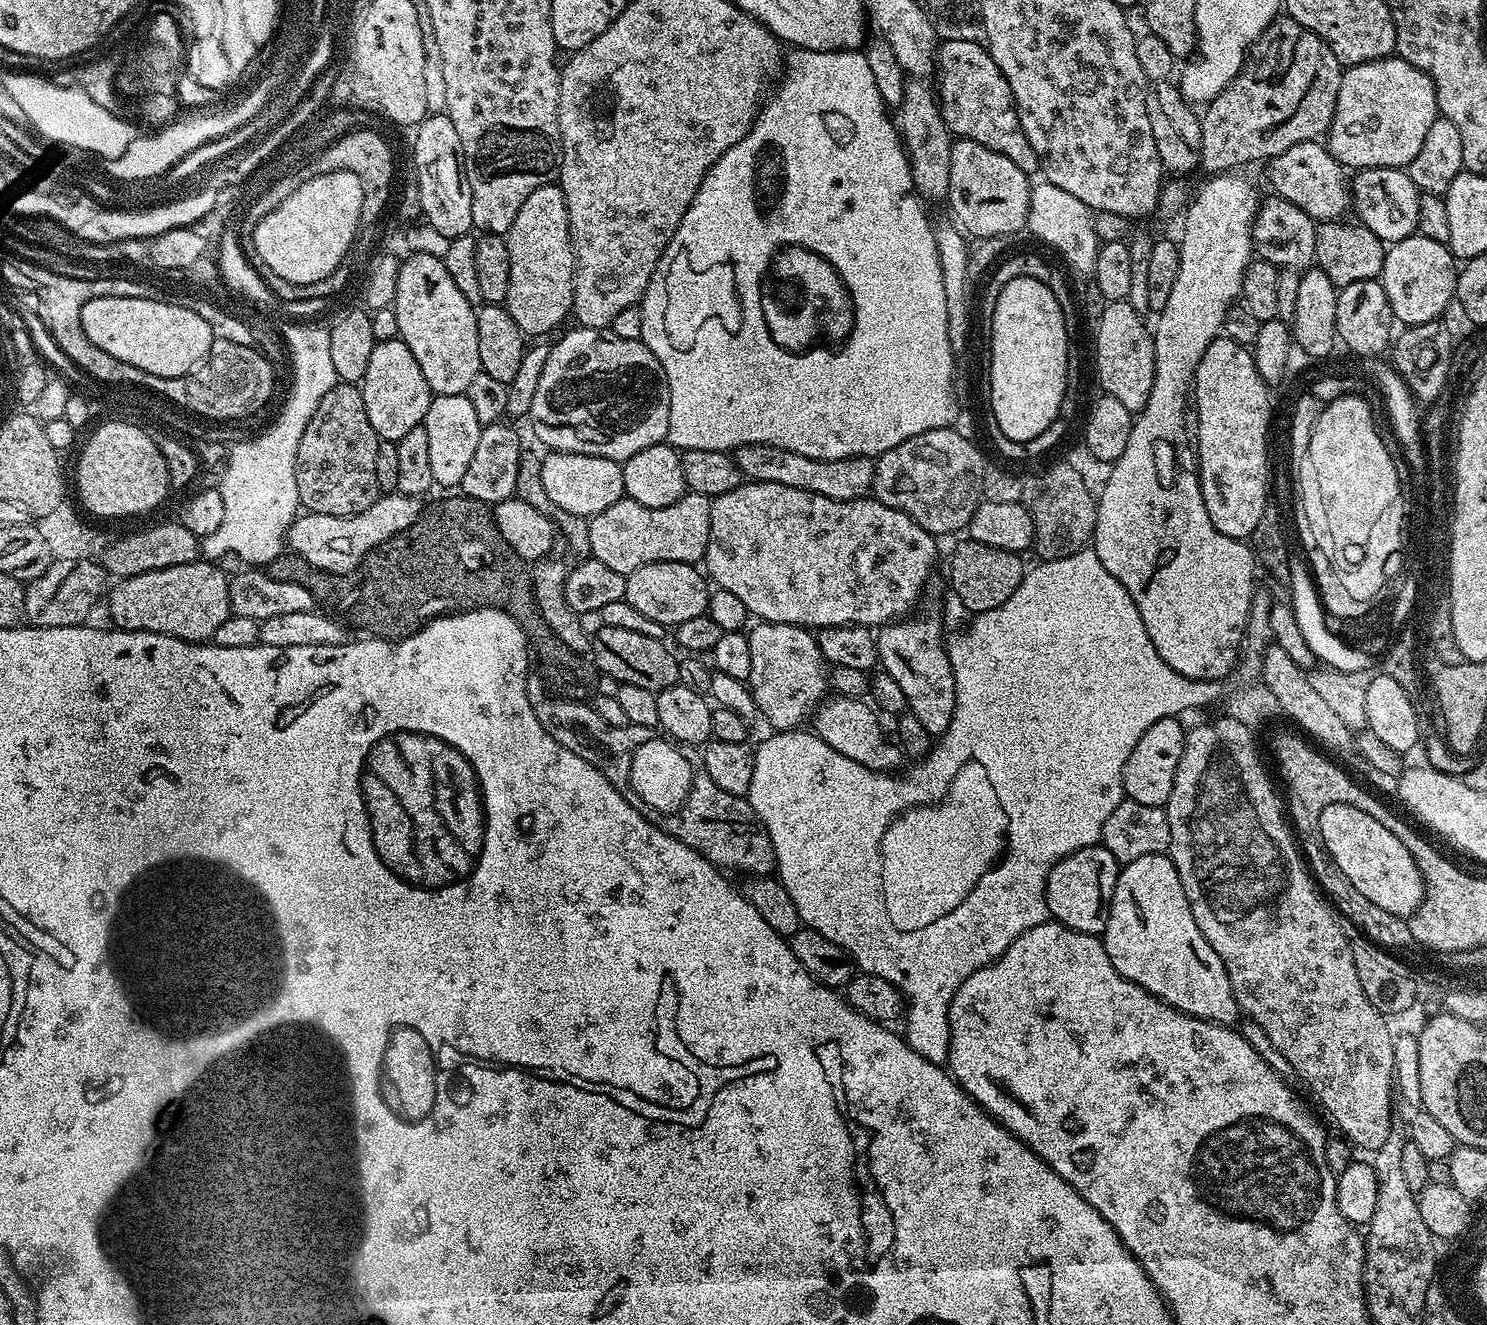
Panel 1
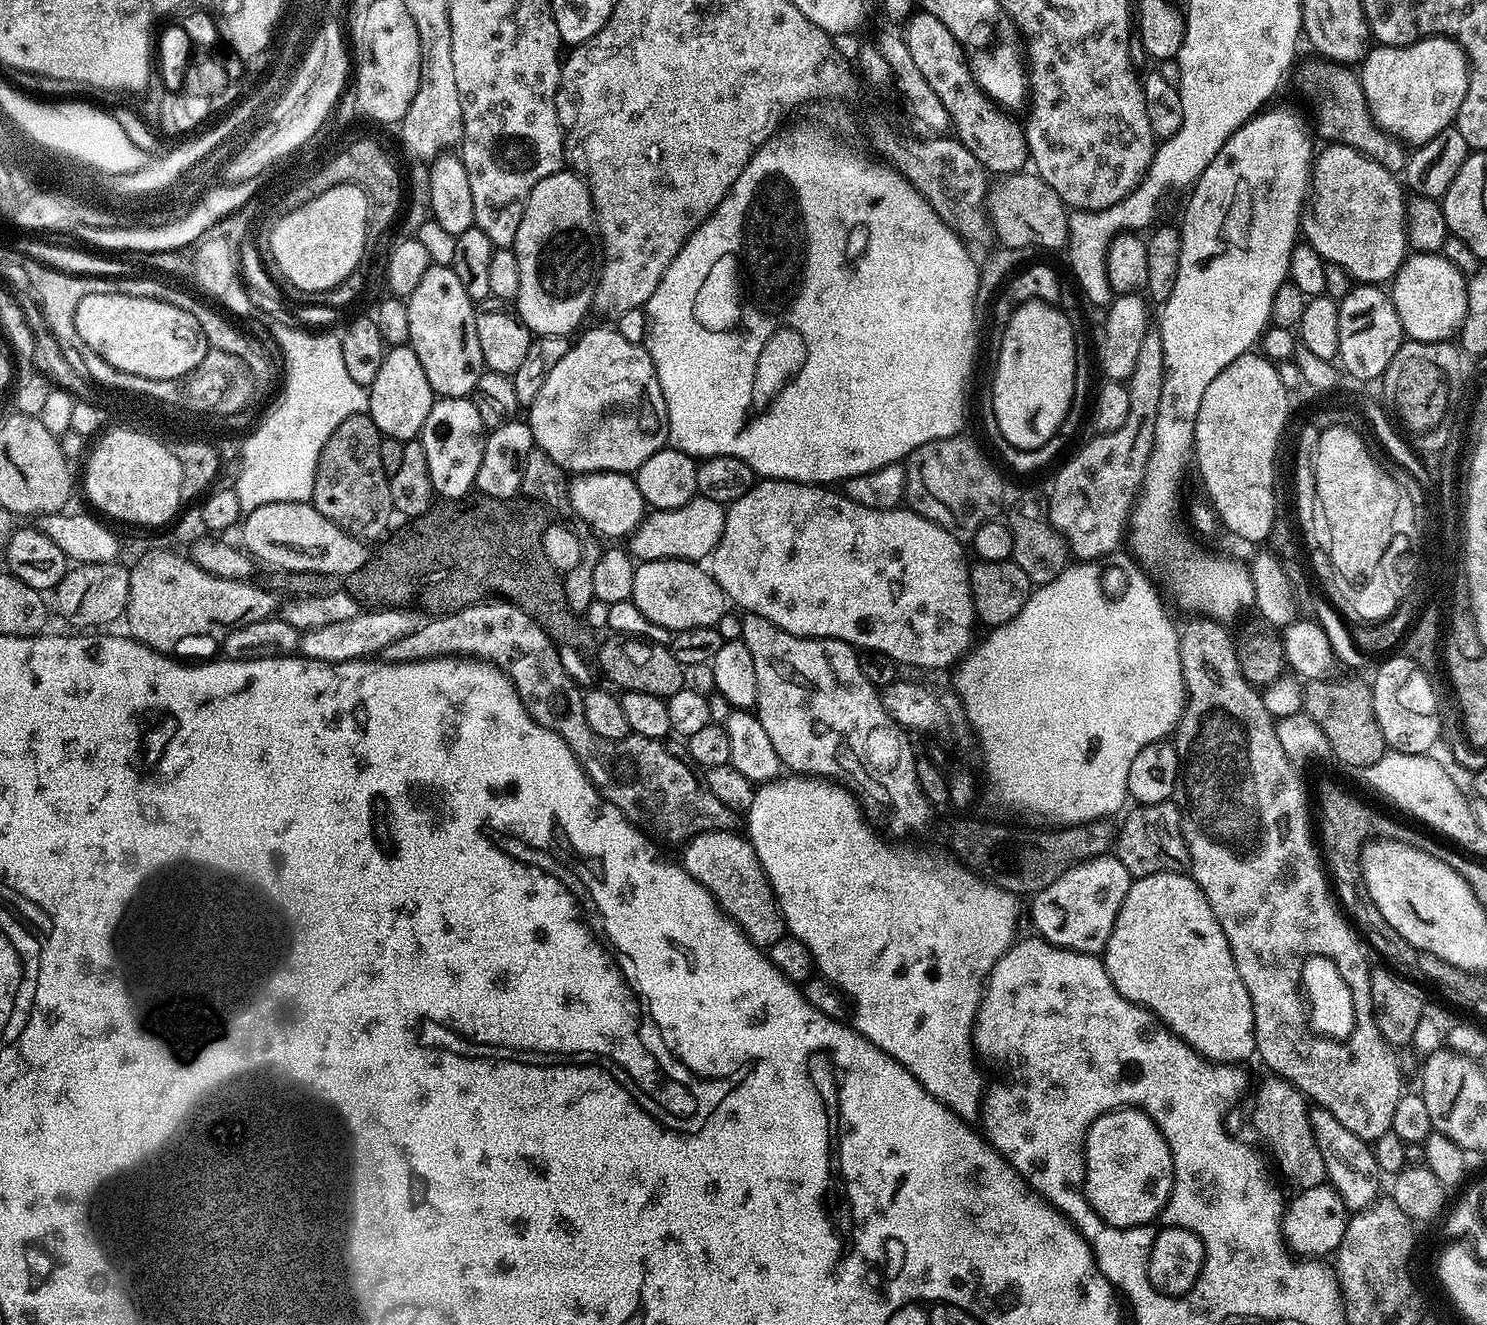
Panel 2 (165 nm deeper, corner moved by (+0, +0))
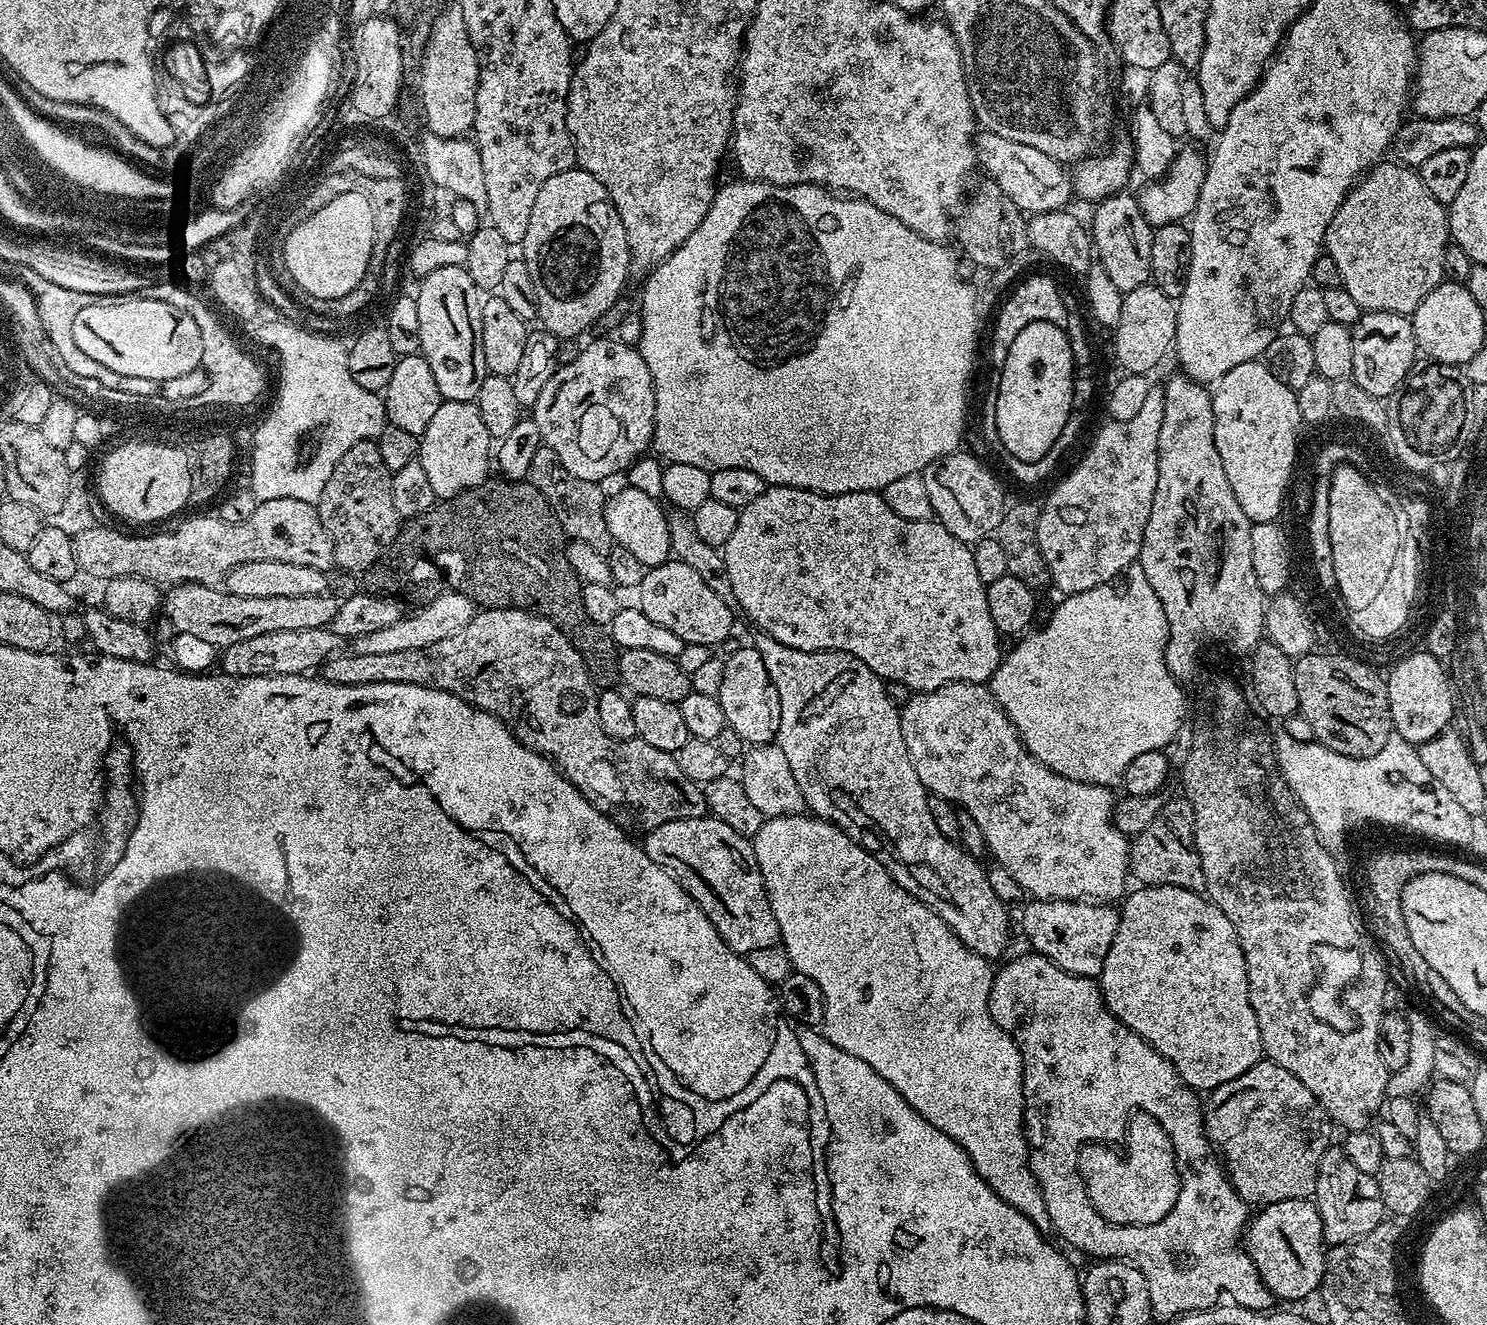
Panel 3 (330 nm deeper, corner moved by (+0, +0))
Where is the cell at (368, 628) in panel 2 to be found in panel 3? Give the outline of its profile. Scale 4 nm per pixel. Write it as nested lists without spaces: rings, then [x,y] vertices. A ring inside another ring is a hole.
[[[443,590],[429,604],[421,606],[417,612],[401,615],[398,622],[391,626],[382,626],[382,630],[374,630],[370,634],[362,634],[351,641],[351,651],[358,654],[394,654],[394,650],[418,650],[422,646],[434,646],[434,642],[442,642],[442,638],[450,638],[450,634],[458,634],[462,626],[466,626],[476,615],[477,605],[472,603],[466,594]]]

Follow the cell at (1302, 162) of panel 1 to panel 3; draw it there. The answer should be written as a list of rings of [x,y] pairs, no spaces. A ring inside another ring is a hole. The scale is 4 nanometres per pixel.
[[[1381,162],[1369,168],[1360,177],[1356,185],[1346,193],[1342,206],[1338,206],[1334,218],[1328,224],[1328,229],[1324,235],[1323,251],[1330,258],[1334,258],[1334,263],[1338,265],[1338,271],[1342,273],[1342,287],[1348,291],[1350,298],[1354,298],[1354,302],[1360,309],[1364,312],[1393,312],[1411,317],[1413,310],[1418,306],[1418,302],[1422,302],[1422,298],[1426,294],[1430,294],[1430,290],[1445,279],[1443,254],[1450,245],[1448,209],[1442,202],[1438,202],[1438,198],[1434,198],[1434,194],[1430,194],[1430,190],[1426,190],[1426,182],[1422,182],[1419,171],[1415,167],[1405,166],[1399,162],[1388,163]]]

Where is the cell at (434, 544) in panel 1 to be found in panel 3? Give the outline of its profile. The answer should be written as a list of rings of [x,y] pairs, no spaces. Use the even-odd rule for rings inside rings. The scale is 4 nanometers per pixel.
[[[489,478],[483,484],[462,490],[462,494],[454,494],[445,500],[437,499],[436,505],[430,510],[426,510],[422,514],[413,516],[401,527],[400,533],[394,538],[394,542],[387,550],[380,555],[378,562],[374,562],[374,566],[369,568],[366,573],[366,579],[369,580],[371,587],[377,593],[386,596],[399,597],[403,588],[408,588],[412,584],[412,580],[416,584],[420,584],[423,580],[428,580],[431,576],[441,576],[445,580],[447,587],[453,592],[461,592],[466,594],[466,598],[470,598],[472,603],[481,609],[486,608],[517,608],[523,612],[533,612],[536,616],[546,618],[550,622],[554,622],[554,626],[558,626],[558,630],[562,630],[562,634],[566,634],[566,638],[570,638],[570,642],[578,650],[578,654],[582,654],[584,664],[588,668],[588,675],[591,676],[593,684],[597,689],[611,689],[618,680],[618,649],[608,628],[598,626],[594,622],[590,622],[589,616],[586,614],[586,606],[582,606],[582,581],[579,576],[574,574],[574,570],[570,566],[570,562],[566,558],[566,537],[564,527],[560,524],[556,512],[550,506],[550,502],[543,496],[534,485],[527,482],[513,482],[503,478]]]

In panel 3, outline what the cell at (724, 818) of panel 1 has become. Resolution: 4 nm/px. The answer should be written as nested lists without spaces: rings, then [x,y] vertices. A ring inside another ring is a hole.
[[[486,608],[477,611],[458,634],[450,634],[450,638],[442,638],[442,642],[434,642],[434,646],[394,650],[394,654],[358,654],[348,650],[330,657],[322,665],[322,676],[340,686],[374,682],[431,685],[461,696],[475,708],[495,712],[527,748],[547,756],[599,812],[629,834],[643,834],[662,826],[662,822],[698,818],[708,812],[703,787],[682,774],[682,766],[678,766],[673,753],[658,750],[639,738],[618,741],[607,736],[598,718],[598,689],[588,675],[582,654],[578,654],[570,638],[566,638],[554,622],[533,612],[517,608]]]

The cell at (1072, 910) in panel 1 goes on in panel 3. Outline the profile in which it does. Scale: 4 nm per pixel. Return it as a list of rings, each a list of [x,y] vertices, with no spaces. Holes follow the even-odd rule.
[[[1033,900],[1027,901],[1020,924],[1029,940],[1031,951],[1047,956],[1062,970],[1075,976],[1099,977],[1106,954],[1118,934],[1119,911],[1111,903],[1090,900]]]

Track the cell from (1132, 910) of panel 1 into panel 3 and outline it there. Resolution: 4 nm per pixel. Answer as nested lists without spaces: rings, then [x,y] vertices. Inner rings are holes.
[[[1149,884],[1137,887],[1137,889],[1137,892],[1129,891],[1119,905],[1118,934],[1114,934],[1114,942],[1106,954],[1106,962],[1098,977],[1100,993],[1104,996],[1105,1006],[1127,1028],[1134,1030],[1134,1034],[1138,1034],[1147,1044],[1154,1046],[1154,1050],[1158,1050],[1158,1054],[1162,1054],[1162,1058],[1169,1060],[1174,1066],[1174,1070],[1178,1070],[1180,1077],[1191,1088],[1195,1088],[1197,1093],[1207,1094],[1212,1089],[1222,1086],[1222,1082],[1230,1082],[1234,1078],[1246,1074],[1246,1070],[1250,1070],[1250,1066],[1257,1064],[1264,1056],[1262,1034],[1258,1034],[1258,1018],[1254,1018],[1254,1006],[1250,1006],[1248,997],[1246,958],[1242,954],[1238,934],[1234,934],[1234,926],[1230,926],[1230,918],[1226,918],[1226,914],[1222,914],[1222,910],[1218,910],[1218,906],[1213,904],[1207,895],[1191,892],[1189,888],[1162,886],[1161,884]]]

